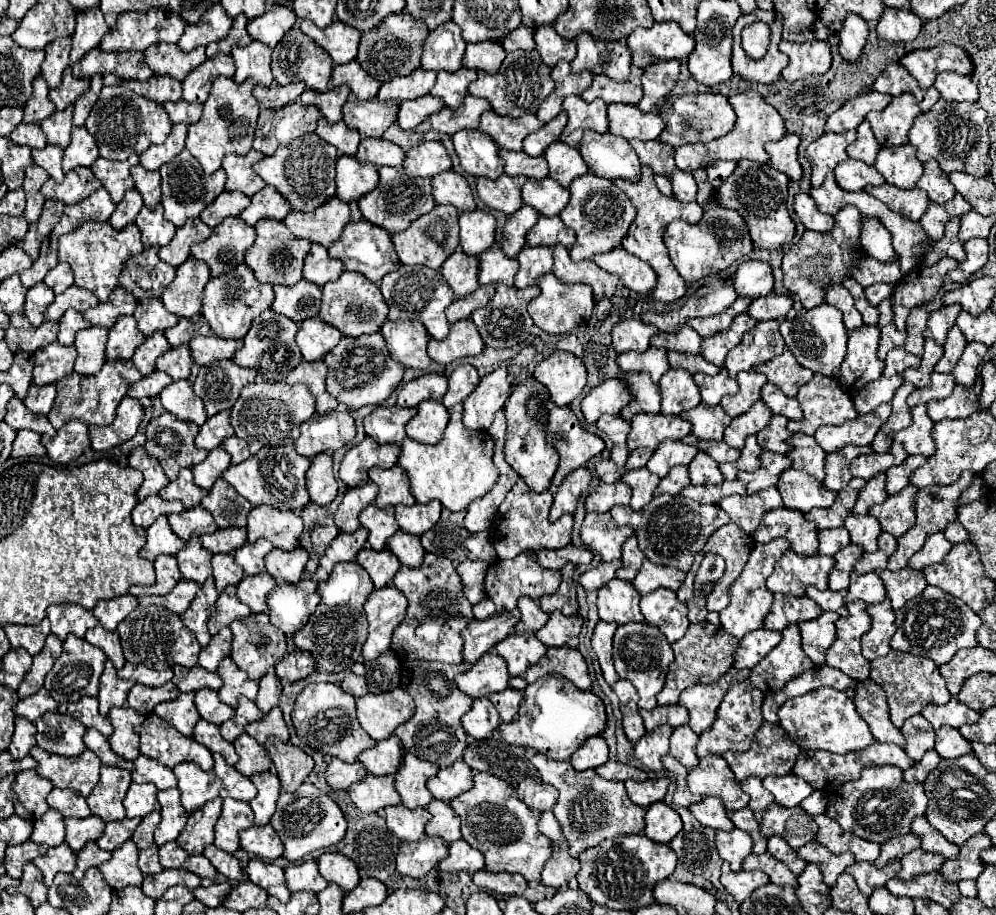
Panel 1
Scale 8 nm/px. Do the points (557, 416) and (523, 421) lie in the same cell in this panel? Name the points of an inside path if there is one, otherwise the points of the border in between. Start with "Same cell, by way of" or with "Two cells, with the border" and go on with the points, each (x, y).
Two cells, with the border (549, 398), (542, 404), (548, 410), (545, 428), (548, 441), (559, 453), (558, 468), (552, 477), (553, 488)

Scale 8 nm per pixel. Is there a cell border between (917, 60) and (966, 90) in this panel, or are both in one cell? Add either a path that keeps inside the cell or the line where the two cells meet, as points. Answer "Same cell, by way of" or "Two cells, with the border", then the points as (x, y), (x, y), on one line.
Two cells, with the border (933, 86), (936, 77), (939, 74), (942, 74), (943, 72), (954, 72), (958, 75), (971, 76)

